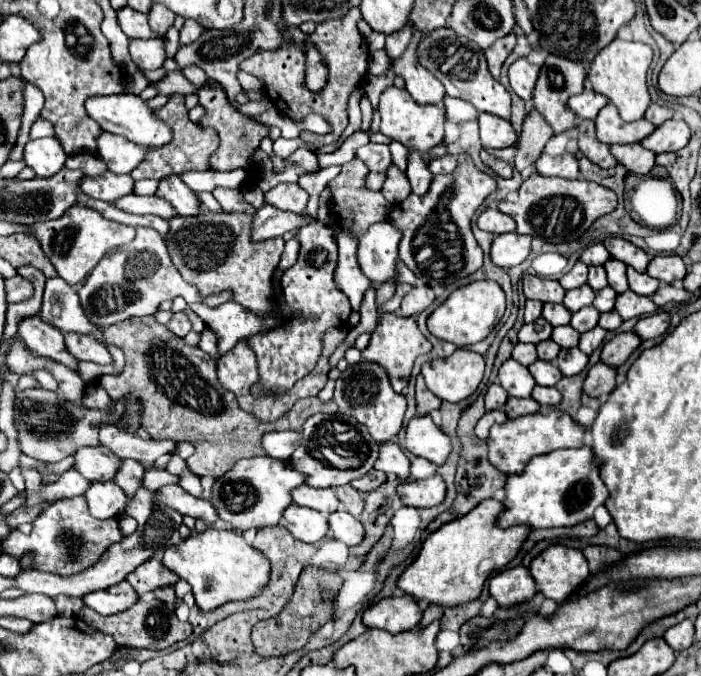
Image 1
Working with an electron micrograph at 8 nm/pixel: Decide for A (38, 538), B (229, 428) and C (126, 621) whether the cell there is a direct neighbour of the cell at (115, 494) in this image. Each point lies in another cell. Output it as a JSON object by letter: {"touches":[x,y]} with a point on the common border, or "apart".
{"A":{"touches":[92,514]},"B":"apart","C":"apart"}

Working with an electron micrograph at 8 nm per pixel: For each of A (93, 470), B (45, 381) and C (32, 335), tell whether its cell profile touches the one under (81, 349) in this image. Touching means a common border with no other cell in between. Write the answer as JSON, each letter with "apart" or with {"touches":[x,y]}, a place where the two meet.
{"A":"apart","B":"apart","C":{"touches":[67,349]}}

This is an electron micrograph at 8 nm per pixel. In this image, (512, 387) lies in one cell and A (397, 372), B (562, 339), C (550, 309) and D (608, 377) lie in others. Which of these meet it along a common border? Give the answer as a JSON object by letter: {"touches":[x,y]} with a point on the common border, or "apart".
{"A":"apart","B":"apart","C":"apart","D":"apart"}

